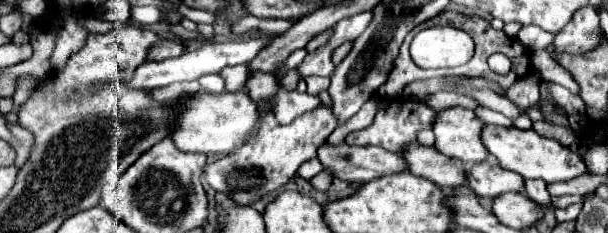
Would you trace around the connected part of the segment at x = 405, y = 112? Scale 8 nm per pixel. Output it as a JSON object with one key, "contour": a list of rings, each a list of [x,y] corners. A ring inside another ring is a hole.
{"contour":[[[379,100],[377,114],[371,126],[347,134],[345,142],[351,146],[380,146],[392,152],[401,152],[409,142],[417,142],[419,130],[431,130],[437,112],[421,100]]]}

